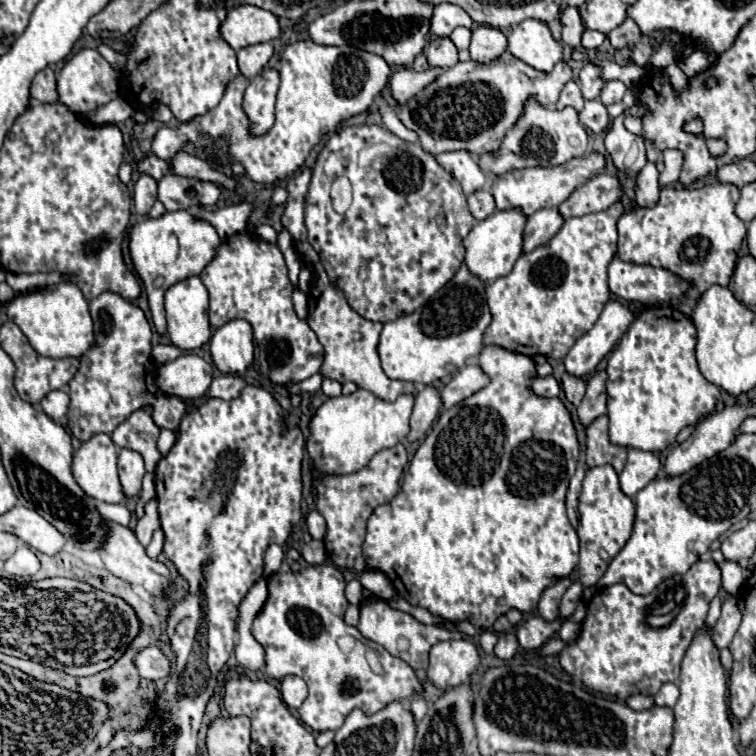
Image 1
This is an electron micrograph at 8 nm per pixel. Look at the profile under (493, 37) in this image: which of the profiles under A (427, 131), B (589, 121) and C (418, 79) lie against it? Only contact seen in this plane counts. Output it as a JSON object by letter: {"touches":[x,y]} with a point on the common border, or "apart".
{"A":{"touches":[488,61]},"B":"apart","C":"apart"}

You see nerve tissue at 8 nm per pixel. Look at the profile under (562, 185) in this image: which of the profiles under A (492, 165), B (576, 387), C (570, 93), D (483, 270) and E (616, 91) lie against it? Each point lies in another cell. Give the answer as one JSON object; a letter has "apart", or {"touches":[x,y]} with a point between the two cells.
{"A":{"touches":[539,165]},"B":"apart","C":"apart","D":{"touches":[514,207]},"E":"apart"}

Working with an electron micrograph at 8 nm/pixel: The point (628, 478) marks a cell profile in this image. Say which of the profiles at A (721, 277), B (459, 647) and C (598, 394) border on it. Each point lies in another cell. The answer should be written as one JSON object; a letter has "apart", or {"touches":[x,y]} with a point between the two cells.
{"A":"apart","B":"apart","C":"apart"}

